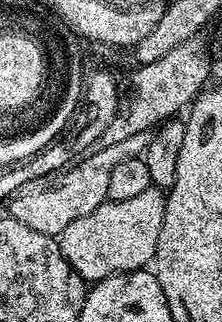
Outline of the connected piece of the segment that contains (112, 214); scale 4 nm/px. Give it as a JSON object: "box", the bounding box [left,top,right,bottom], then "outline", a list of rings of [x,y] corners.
{"box":[60,188,166,282],"outline":[[[159,188],[142,190],[135,198],[107,199],[98,210],[70,222],[60,232],[60,249],[69,266],[86,282],[104,280],[119,272],[139,272],[147,269],[156,256],[162,218],[166,218],[166,196]]]}

